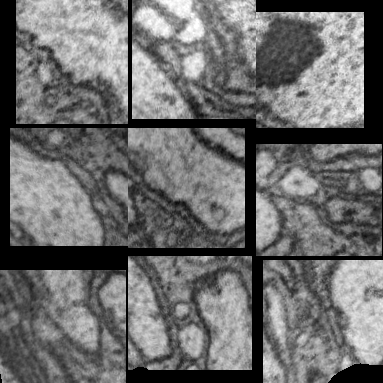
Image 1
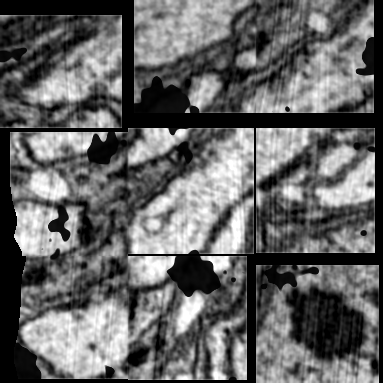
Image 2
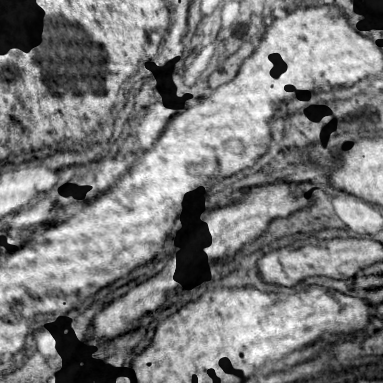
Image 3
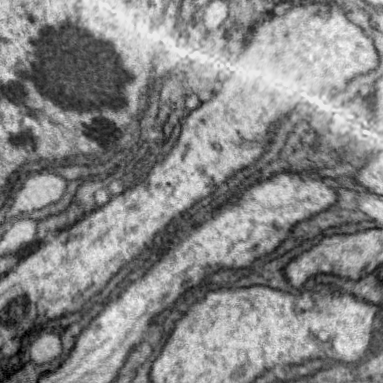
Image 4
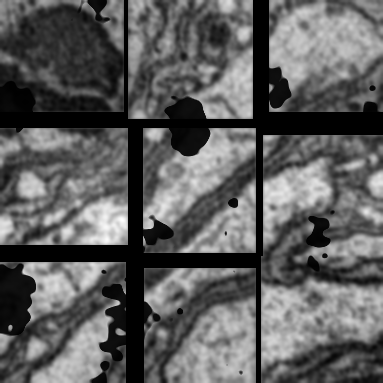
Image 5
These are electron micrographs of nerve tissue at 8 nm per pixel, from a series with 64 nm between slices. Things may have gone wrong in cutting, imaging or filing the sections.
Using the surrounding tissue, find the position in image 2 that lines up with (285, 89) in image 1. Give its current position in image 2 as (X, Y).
(290, 327)

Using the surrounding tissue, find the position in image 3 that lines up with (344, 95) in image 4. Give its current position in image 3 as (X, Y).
(353, 92)

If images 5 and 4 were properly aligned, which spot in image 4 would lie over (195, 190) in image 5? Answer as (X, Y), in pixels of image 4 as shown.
(187, 191)

